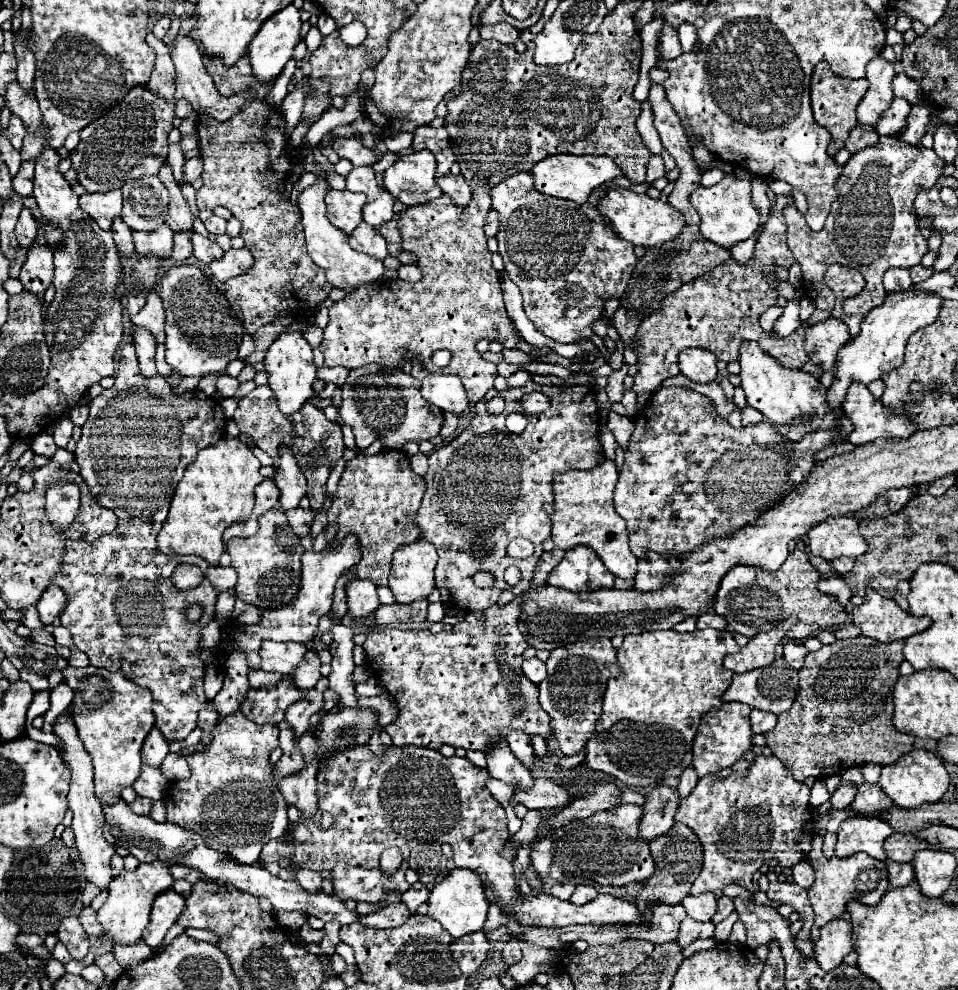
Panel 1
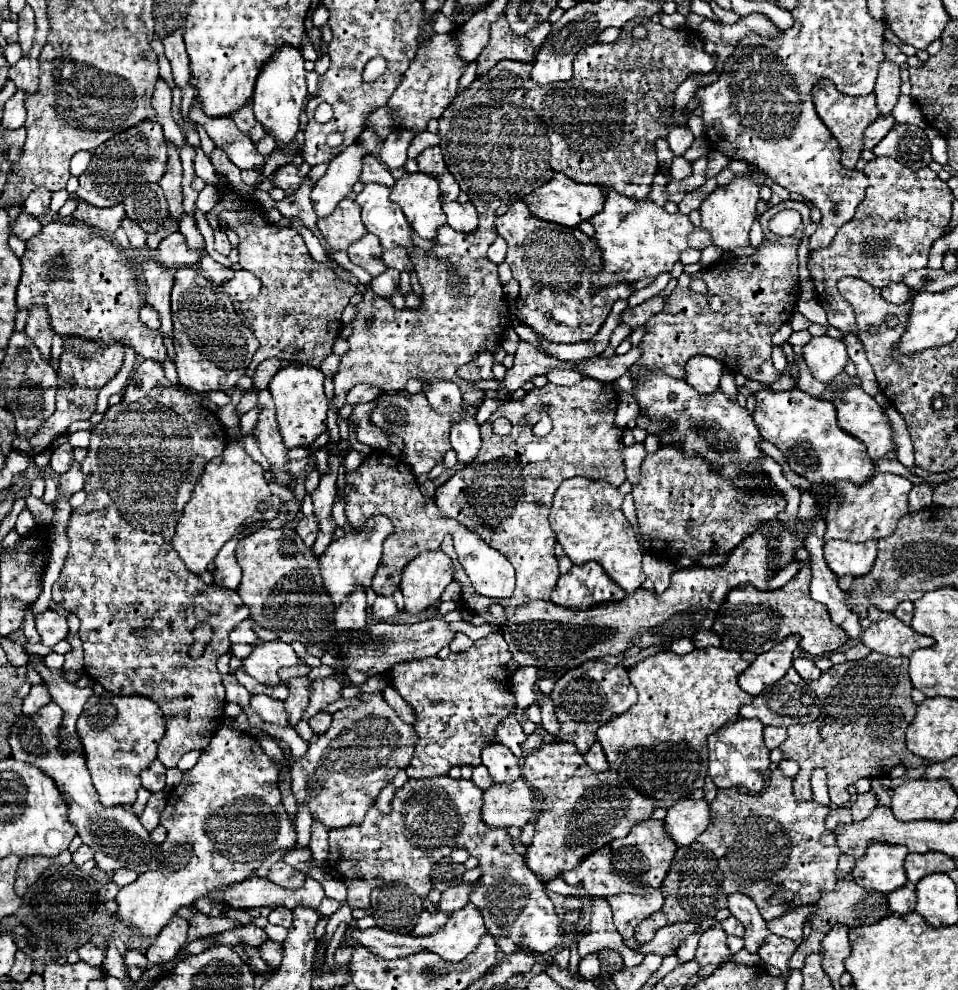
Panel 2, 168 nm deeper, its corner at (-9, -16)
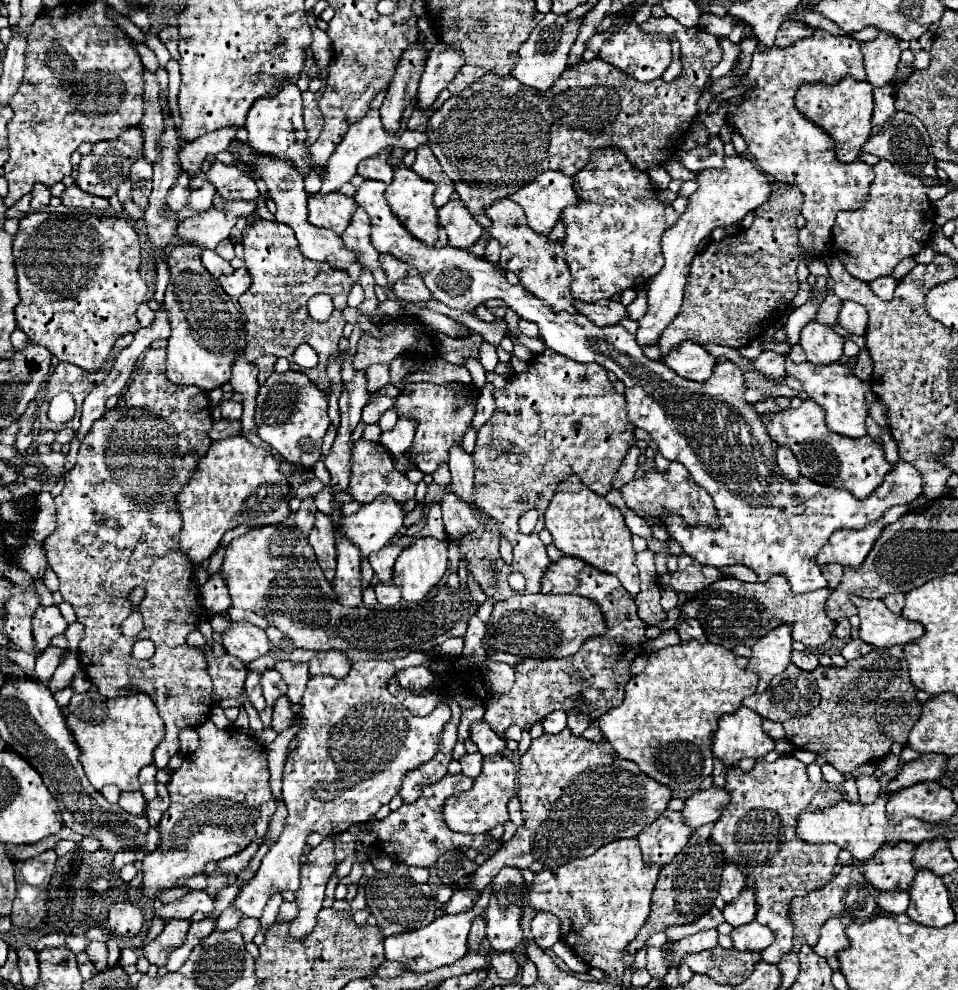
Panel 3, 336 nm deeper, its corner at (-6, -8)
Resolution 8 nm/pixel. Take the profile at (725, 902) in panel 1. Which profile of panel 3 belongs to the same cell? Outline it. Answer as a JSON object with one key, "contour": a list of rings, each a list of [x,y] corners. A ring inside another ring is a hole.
{"contour":[[[748,884],[744,888],[744,892],[740,892],[740,898],[734,900],[732,904],[726,904],[726,908],[722,910],[724,918],[728,924],[732,926],[740,926],[746,924],[750,920],[756,918],[756,896],[754,896],[754,886]]]}

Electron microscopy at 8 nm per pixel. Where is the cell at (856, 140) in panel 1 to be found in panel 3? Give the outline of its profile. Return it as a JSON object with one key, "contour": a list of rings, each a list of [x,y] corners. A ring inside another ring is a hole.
{"contour":[[[880,86],[874,88],[874,114],[872,114],[872,134],[880,132],[882,124],[892,118],[896,112],[894,108],[894,88],[892,86]]]}

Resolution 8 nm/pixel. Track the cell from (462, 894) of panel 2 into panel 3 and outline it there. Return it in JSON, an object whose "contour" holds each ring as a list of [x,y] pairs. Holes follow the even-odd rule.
{"contour":[[[564,728],[560,734],[542,734],[540,738],[532,740],[530,750],[520,758],[518,800],[522,806],[524,824],[518,826],[510,842],[502,843],[498,852],[472,874],[472,888],[478,892],[482,892],[504,866],[542,872],[548,868],[558,868],[574,858],[590,856],[612,840],[638,836],[644,826],[652,824],[668,808],[672,790],[656,784],[656,780],[650,776],[644,776],[630,760],[616,756],[614,748],[606,740],[590,742]]]}

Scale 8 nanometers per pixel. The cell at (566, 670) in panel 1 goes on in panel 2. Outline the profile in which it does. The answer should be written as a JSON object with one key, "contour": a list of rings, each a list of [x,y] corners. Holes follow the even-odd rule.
{"contour":[[[599,660],[585,662],[577,668],[567,670],[557,682],[551,692],[557,718],[559,718],[559,740],[573,740],[579,754],[585,754],[593,742],[597,740],[595,732],[599,726],[607,724],[615,714],[623,714],[637,702],[637,692],[629,682],[627,668],[617,664],[605,664]]]}

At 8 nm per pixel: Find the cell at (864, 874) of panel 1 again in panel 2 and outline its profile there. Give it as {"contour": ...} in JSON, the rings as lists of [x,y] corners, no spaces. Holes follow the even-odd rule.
{"contour":[[[843,878],[843,880],[837,880],[837,886],[835,890],[831,892],[823,892],[819,902],[817,902],[817,910],[815,914],[811,916],[811,926],[813,926],[813,932],[807,940],[803,940],[799,944],[799,948],[795,950],[795,954],[791,956],[789,964],[791,968],[801,968],[803,966],[803,960],[811,954],[811,952],[817,952],[817,954],[823,954],[823,946],[821,946],[821,940],[825,938],[825,934],[835,926],[835,924],[845,924],[849,928],[853,926],[861,926],[861,924],[875,924],[877,920],[885,918],[889,914],[889,902],[887,902],[887,894],[883,892],[875,892],[875,890],[865,890],[861,888],[853,878]]]}

